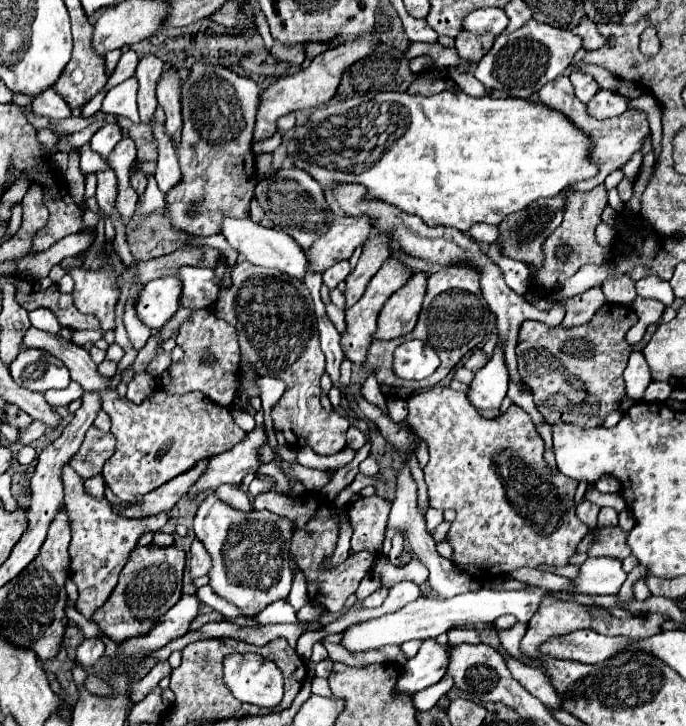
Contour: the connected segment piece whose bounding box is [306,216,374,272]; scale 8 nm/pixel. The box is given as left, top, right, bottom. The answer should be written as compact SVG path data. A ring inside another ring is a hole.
M336 216L330 230L306 250L312 270L324 272L338 260L348 260L374 232L366 216Z

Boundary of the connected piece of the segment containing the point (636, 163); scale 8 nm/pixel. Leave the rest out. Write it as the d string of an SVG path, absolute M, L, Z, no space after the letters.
M636 152L636 154L634 154L634 158L630 158L630 164L622 166L622 172L624 172L624 176L626 176L626 178L630 178L630 180L632 180L634 176L638 176L640 166L642 166L642 154L640 154L640 152Z

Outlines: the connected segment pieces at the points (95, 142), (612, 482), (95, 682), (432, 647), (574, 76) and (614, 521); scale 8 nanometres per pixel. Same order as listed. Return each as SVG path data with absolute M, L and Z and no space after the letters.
M104 124L88 142L90 148L94 152L98 152L102 156L102 160L108 160L110 152L114 150L114 146L122 140L122 130L118 124Z
M602 476L598 482L596 482L596 488L600 490L600 492L620 492L620 484L618 484L618 480L614 478L614 476Z
M88 675L85 684L86 688L93 694L99 696L110 696L110 694L112 694L112 690L110 690L110 687L107 686L106 682L96 675Z
M426 640L420 646L418 654L402 666L400 678L394 686L394 694L414 696L416 692L436 684L446 674L446 666L448 646L440 646L434 640Z
M572 70L572 72L570 72L570 80L572 80L574 88L576 88L576 96L578 96L580 102L584 102L584 104L588 104L588 100L600 90L598 84L596 84L596 80L594 80L592 76L580 72L580 70Z
M600 508L598 528L606 528L606 526L618 526L618 512L614 508Z

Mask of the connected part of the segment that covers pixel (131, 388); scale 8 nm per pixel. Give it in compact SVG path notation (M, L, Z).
M142 372L136 374L134 380L128 384L128 394L126 398L134 404L142 404L146 396L150 396L150 392L154 392L156 388L156 378L150 372Z

